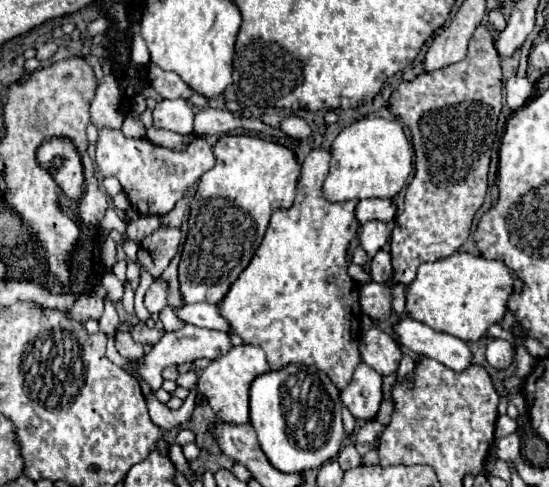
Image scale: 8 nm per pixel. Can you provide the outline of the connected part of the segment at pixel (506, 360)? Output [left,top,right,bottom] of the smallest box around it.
[486,338,514,370]

